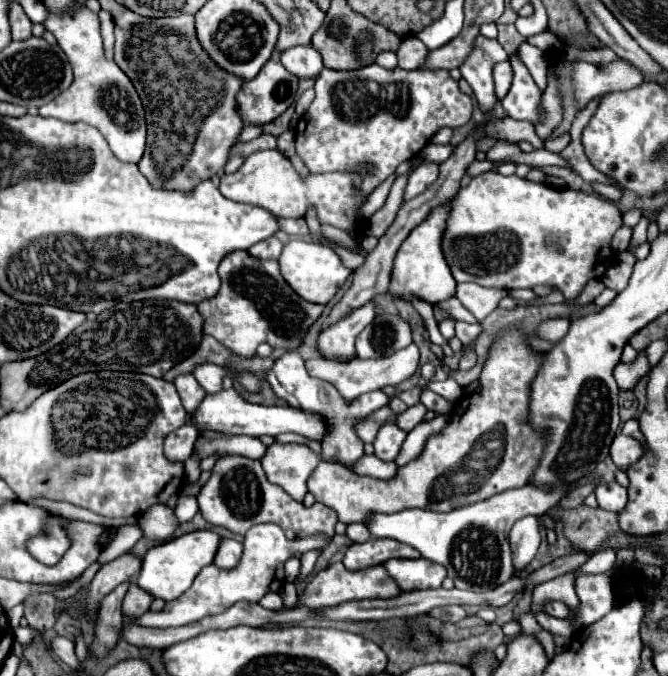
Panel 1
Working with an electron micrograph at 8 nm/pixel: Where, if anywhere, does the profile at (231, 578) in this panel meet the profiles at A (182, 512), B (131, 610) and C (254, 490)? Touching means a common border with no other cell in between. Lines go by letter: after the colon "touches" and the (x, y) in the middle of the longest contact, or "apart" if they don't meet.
A: apart
B: touches (136, 618)
C: touches (285, 533)

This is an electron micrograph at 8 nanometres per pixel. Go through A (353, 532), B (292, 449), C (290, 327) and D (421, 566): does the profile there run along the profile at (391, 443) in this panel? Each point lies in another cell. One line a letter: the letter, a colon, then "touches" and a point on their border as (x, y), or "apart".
A: apart
B: apart
C: apart
D: apart

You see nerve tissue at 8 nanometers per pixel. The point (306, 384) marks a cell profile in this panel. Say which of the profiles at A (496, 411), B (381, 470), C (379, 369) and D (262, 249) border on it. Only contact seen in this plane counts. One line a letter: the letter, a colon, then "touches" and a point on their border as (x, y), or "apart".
A: touches (335, 461)
B: touches (357, 461)
C: touches (337, 388)
D: apart

